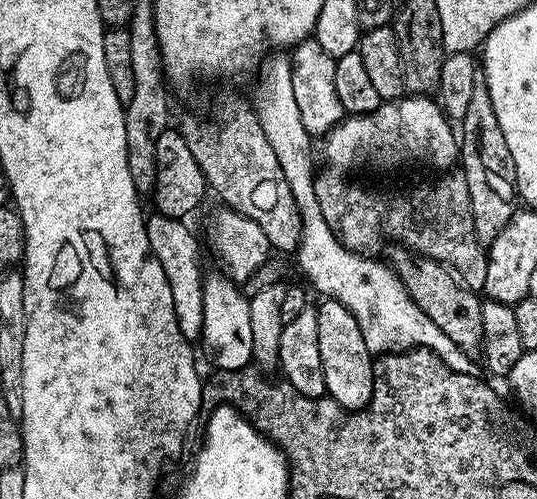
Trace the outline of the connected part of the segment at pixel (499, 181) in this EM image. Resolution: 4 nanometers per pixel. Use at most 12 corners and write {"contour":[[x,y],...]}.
{"contour":[[485,76],[460,118],[460,171],[488,247],[520,197]]}

